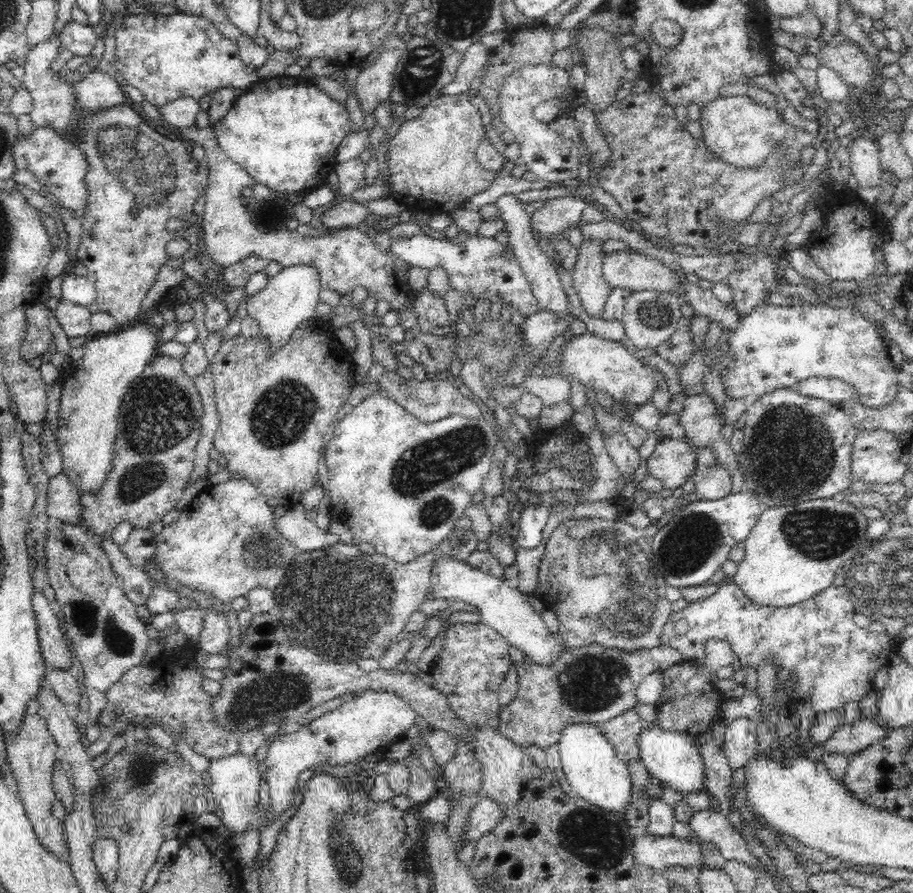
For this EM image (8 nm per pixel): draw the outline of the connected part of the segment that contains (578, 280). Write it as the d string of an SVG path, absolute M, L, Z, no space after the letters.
M587 241L578 247L578 260L573 274L574 289L582 302L582 309L590 317L601 318L611 287L602 277L603 241Z

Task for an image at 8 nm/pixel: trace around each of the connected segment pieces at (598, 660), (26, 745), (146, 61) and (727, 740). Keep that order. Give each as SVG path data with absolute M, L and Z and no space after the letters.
M592 643L573 649L564 649L553 660L553 665L540 665L534 659L523 655L523 661L517 668L517 695L507 708L501 710L498 732L522 748L538 746L543 750L560 741L562 732L571 725L590 724L600 726L616 716L635 708L638 700L638 685L655 670L666 670L684 660L675 648L659 647L624 651Z
M36 707L29 708L24 714L18 734L5 734L7 760L17 779L19 796L23 802L27 817L30 819L38 841L61 860L67 849L67 836L62 820L53 817L52 803L55 802L53 769L57 764L59 747L49 732L46 722L36 713Z
M153 12L128 14L120 19L115 29L117 46L113 61L114 70L124 76L126 84L139 88L144 100L154 106L164 106L187 96L200 100L204 94L217 88L232 87L240 92L259 79L257 69L242 62L236 43L222 37L216 27L201 16L188 13L164 15Z
M739 717L726 726L722 751L730 769L746 767L754 759L758 747L758 728L756 720Z

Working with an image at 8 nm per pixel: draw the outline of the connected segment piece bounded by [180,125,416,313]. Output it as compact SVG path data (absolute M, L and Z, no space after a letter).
M189 125L180 134L184 140L191 141L193 145L202 146L205 152L204 165L209 170L209 182L204 192L205 205L204 215L202 216L202 234L203 243L206 244L207 261L211 265L222 269L251 256L259 257L269 262L276 261L283 268L296 264L306 264L317 268L321 276L321 288L323 289L329 288L331 291L336 291L339 295L344 296L344 294L352 293L357 286L361 286L366 288L371 299L374 297L374 300L386 300L391 305L391 311L399 313L404 306L407 306L407 308L408 306L413 306L416 293L407 282L409 280L409 270L412 266L398 259L392 251L383 253L373 242L372 238L368 238L364 232L364 227L342 229L338 230L334 236L326 234L318 238L304 237L297 230L288 230L288 228L278 228L274 232L261 234L252 219L250 219L246 208L240 202L242 188L254 185L254 179L221 149L218 144L215 127L198 128L196 125Z

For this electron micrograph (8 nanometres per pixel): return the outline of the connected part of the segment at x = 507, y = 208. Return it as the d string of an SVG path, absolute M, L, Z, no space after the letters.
M507 193L494 203L500 210L500 218L505 223L506 231L509 233L511 246L515 246L515 256L517 256L523 272L526 273L527 280L533 286L533 294L539 303L540 311L548 311L550 314L556 314L560 318L566 318L568 312L571 312L571 305L568 296L560 284L560 278L556 273L556 269L550 265L548 256L537 246L537 241L531 233L531 217L526 213L524 204L516 197L516 195Z

